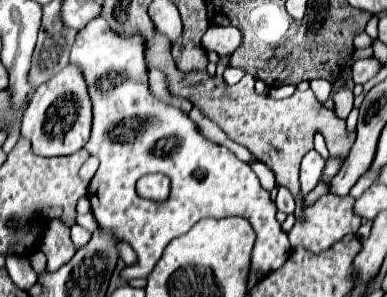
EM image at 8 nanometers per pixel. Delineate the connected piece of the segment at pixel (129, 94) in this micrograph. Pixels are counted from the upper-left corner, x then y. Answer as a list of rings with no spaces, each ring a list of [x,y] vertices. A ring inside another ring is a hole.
[[[97,16],[93,22],[89,22],[83,30],[77,32],[69,64],[77,66],[87,82],[91,104],[93,104],[93,130],[91,138],[85,144],[85,150],[91,156],[97,156],[101,160],[99,170],[95,172],[91,184],[89,184],[89,200],[93,208],[93,216],[107,234],[115,236],[117,240],[125,240],[131,244],[131,248],[137,254],[137,262],[131,266],[125,266],[121,270],[121,278],[133,280],[133,278],[147,278],[155,264],[159,262],[165,246],[185,234],[195,222],[201,218],[225,218],[225,216],[243,216],[251,218],[251,226],[257,234],[251,262],[249,262],[249,276],[253,272],[269,274],[271,270],[277,270],[285,264],[291,246],[287,240],[287,234],[281,230],[281,224],[277,222],[277,206],[271,200],[271,194],[259,184],[259,178],[251,170],[249,164],[241,162],[233,152],[229,152],[225,146],[213,144],[205,140],[197,126],[189,120],[187,114],[173,106],[165,106],[163,102],[155,100],[147,90],[147,66],[145,66],[145,54],[143,54],[143,38],[121,38],[115,34],[109,24]],[[149,172],[161,172],[171,180],[171,192],[167,200],[147,200],[141,198],[135,192],[135,182],[149,174]]]

